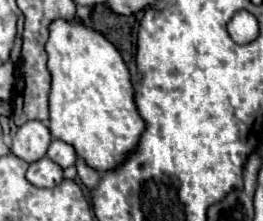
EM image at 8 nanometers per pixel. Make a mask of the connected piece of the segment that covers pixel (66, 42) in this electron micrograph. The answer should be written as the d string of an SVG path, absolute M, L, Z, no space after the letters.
M54 20L50 24L50 38L46 42L48 70L52 74L50 88L50 132L54 138L70 144L76 156L82 158L96 172L110 172L124 164L128 154L138 146L138 140L146 128L146 122L138 114L134 102L134 88L130 72L120 56L120 52L96 30L72 20Z

